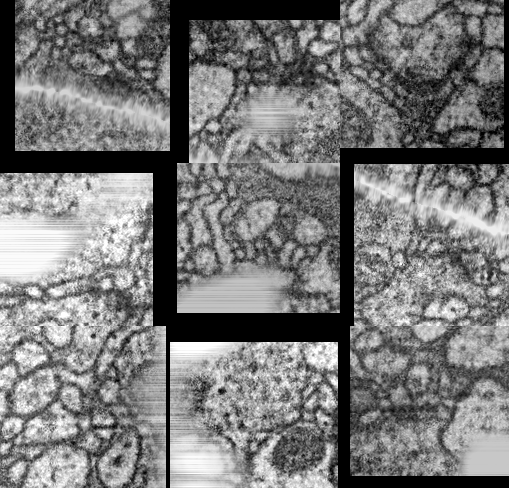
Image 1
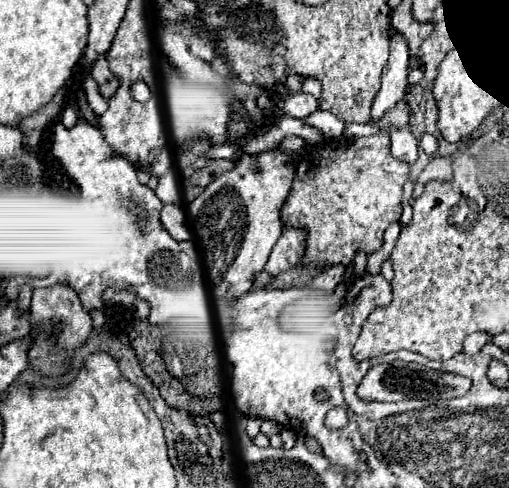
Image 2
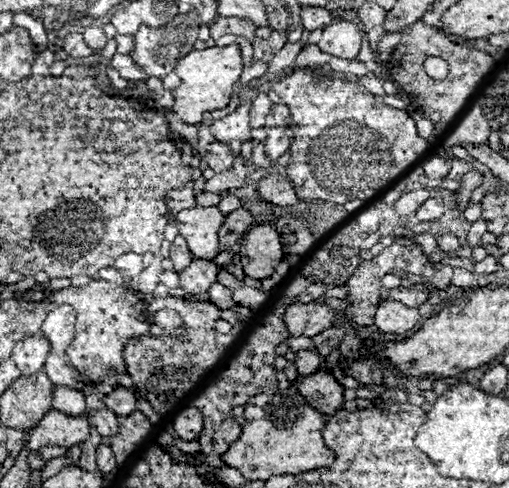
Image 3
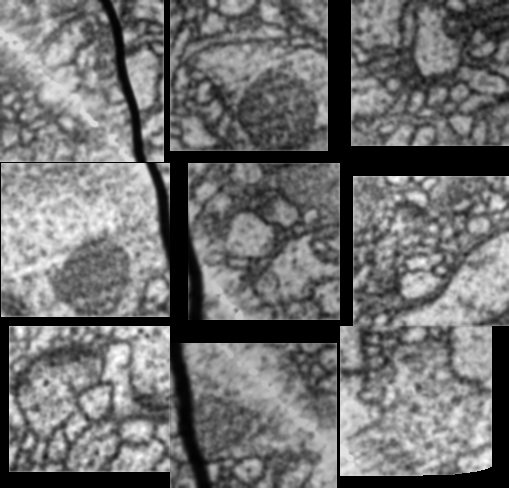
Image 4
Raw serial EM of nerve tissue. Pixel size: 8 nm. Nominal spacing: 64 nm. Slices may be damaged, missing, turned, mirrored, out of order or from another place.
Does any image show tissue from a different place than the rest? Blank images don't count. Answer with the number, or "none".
2

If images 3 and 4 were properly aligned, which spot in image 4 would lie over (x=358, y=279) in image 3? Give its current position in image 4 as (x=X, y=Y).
(x=372, y=261)

